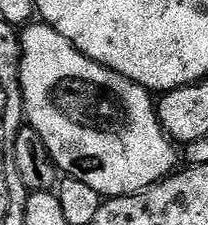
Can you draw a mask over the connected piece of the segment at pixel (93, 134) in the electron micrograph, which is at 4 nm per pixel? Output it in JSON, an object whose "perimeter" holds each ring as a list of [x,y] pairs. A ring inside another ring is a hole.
{"perimeter":[[[33,21],[20,31],[20,48],[22,49],[22,61],[20,62],[18,78],[20,78],[20,91],[24,94],[24,111],[28,114],[27,126],[33,127],[38,133],[38,137],[42,137],[42,141],[46,141],[46,149],[50,149],[50,157],[67,178],[77,179],[86,185],[90,185],[90,189],[94,189],[102,197],[115,197],[118,195],[133,195],[139,191],[144,191],[148,187],[153,187],[156,183],[167,179],[169,175],[177,170],[177,148],[160,124],[160,118],[156,115],[156,103],[145,87],[122,77],[117,71],[111,71],[109,67],[96,63],[90,57],[86,57],[70,40],[62,37],[62,33],[58,33],[43,21]]]}

